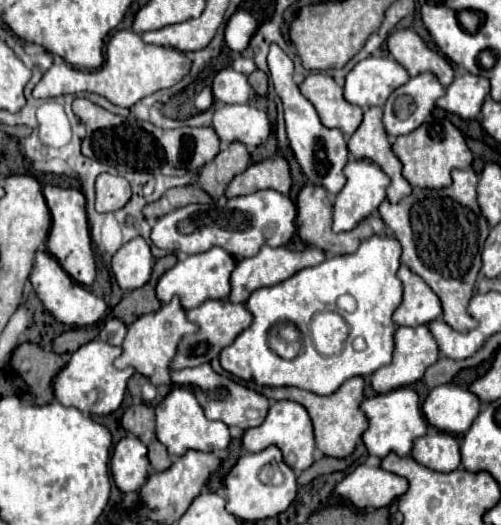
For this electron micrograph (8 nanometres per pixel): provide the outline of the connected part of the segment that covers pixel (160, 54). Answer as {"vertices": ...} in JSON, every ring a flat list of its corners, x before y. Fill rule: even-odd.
{"vertices":[[131,30,115,32,107,46,105,46,105,62,97,70,77,70,63,60,55,60,55,64,43,74,39,84,33,88,33,98,53,98,61,94,77,94,77,92,95,92,105,96,109,102,121,108,129,108,141,98,155,94,157,90,171,88,189,72,191,60,173,50,163,46,145,44,139,34]]}

